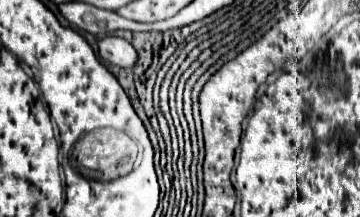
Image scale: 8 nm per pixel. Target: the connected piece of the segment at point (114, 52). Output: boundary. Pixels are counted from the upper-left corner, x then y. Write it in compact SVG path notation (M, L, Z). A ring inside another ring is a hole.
M106 36L98 40L98 52L102 60L120 68L132 68L136 62L136 50L132 48L132 44L118 36Z

